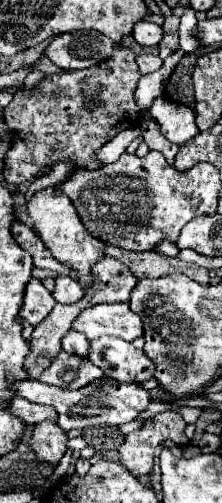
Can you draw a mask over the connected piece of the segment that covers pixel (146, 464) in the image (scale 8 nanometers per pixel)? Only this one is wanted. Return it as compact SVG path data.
M167 410L149 418L139 430L125 436L125 442L119 448L119 460L135 474L147 476L153 470L155 450L171 440L179 446L187 444L185 436L185 420L179 412Z

